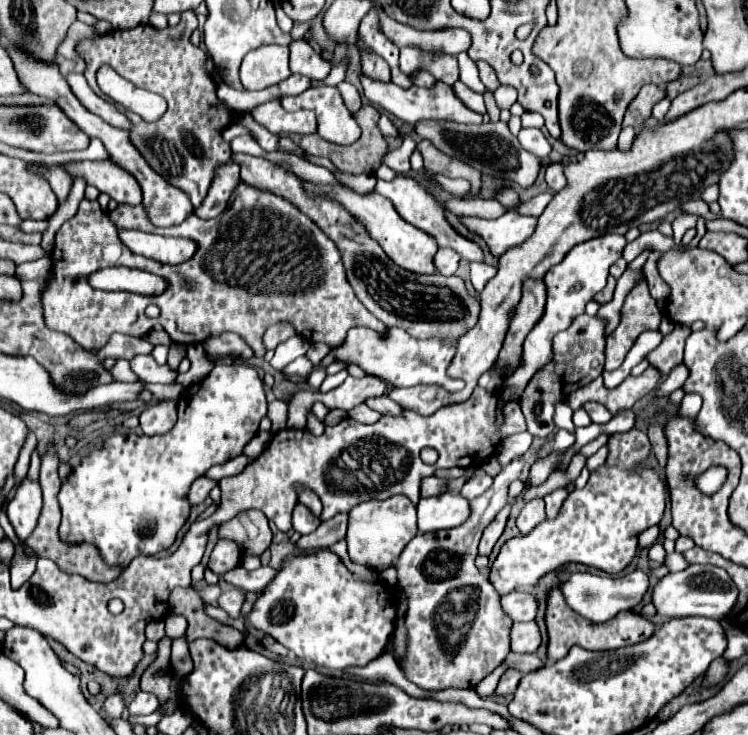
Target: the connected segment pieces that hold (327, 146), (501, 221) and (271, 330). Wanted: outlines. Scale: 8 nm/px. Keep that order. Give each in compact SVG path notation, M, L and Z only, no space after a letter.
M363 106L357 114L355 114L355 120L359 122L361 126L361 138L349 146L339 146L339 144L333 144L333 142L327 142L323 140L319 134L285 134L289 136L291 140L295 140L301 148L305 148L309 154L313 156L325 156L329 158L339 170L345 170L345 172L351 172L351 174L373 174L379 164L381 164L381 158L383 154L387 152L387 140L385 136L381 134L377 122L379 122L379 110L373 108L373 106Z
M509 210L495 220L467 216L462 216L459 220L469 232L483 238L493 256L501 256L509 248L523 244L535 232L537 226L537 218L521 216L517 214L517 210Z
M277 322L277 324L269 327L264 336L263 343L266 350L275 349L278 344L285 342L287 338L295 336L297 332L293 330L293 324L287 324L287 322Z

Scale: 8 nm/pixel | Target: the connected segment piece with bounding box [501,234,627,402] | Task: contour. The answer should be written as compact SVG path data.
M605 234L593 240L587 240L583 244L577 244L561 264L553 266L544 276L546 285L547 298L545 304L545 312L541 316L541 320L537 322L537 326L533 326L531 334L525 338L523 344L523 358L525 358L525 366L519 366L515 370L515 374L511 378L507 378L503 382L503 390L501 390L501 400L509 402L509 400L519 400L529 378L533 378L533 374L545 366L545 362L549 362L549 358L553 358L553 336L561 330L567 330L573 322L575 316L585 312L585 304L599 292L605 288L605 280L609 276L609 266L615 264L621 258L621 252L625 248L627 240L625 236L619 234Z

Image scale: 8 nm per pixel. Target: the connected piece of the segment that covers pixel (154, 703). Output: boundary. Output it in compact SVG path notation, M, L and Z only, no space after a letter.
M137 692L127 708L129 708L129 714L151 714L159 708L159 700L153 694Z

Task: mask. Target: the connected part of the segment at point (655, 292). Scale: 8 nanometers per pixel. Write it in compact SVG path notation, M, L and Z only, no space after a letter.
M651 251L645 266L643 266L650 294L657 301L666 299L670 294L670 287L660 277L657 269L657 261L661 256L661 252Z

